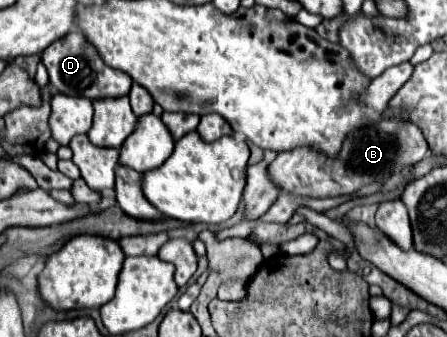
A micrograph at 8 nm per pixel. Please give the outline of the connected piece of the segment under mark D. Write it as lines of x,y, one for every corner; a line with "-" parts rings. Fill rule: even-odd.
71,31
69,35
51,43
43,51
41,61
43,61
43,65
49,73
49,83
55,87
55,91
65,93
65,95
81,95
81,97
95,101
95,99
101,99
101,97
127,95
131,85
133,85
131,75
105,65
101,55
97,53
97,49
85,39
85,35
81,31

